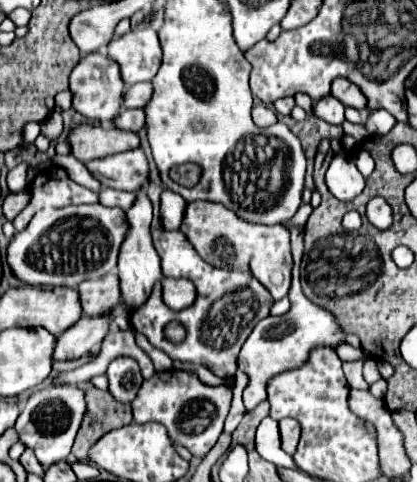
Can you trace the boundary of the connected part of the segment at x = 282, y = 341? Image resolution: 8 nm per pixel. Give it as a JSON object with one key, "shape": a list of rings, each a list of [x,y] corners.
{"shape":[[[292,227],[290,231],[290,246],[293,258],[291,285],[288,292],[291,307],[283,317],[277,317],[275,323],[279,331],[275,333],[285,333],[283,337],[261,337],[263,327],[261,321],[255,325],[255,329],[251,331],[251,335],[247,337],[241,353],[239,353],[239,369],[245,371],[249,375],[249,385],[242,394],[242,400],[246,411],[251,411],[262,401],[267,399],[265,383],[269,377],[287,371],[287,369],[295,369],[301,367],[307,361],[307,355],[313,347],[337,347],[339,343],[351,343],[351,337],[357,339],[355,335],[345,335],[341,331],[341,327],[333,321],[333,315],[321,307],[317,307],[315,303],[311,303],[303,291],[301,291],[300,265],[304,253],[304,229],[301,227]]]}

